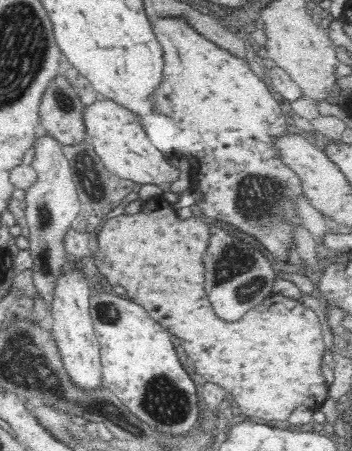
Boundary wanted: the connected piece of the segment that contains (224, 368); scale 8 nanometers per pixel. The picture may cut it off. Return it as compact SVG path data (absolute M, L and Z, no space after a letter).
M153 197L144 201L141 211L127 215L120 214L118 216L109 218L101 227L97 230L97 239L99 241L99 251L95 255L95 265L100 272L105 275L107 281L111 285L121 285L126 289L126 294L129 298L136 301L139 305L143 306L149 315L157 320L163 328L169 333L175 335L181 340L181 344L189 356L193 359L194 365L197 368L201 377L205 377L206 383L212 383L217 387L220 387L226 397L231 399L236 407L236 412L241 412L251 423L258 423L259 425L265 425L265 423L271 423L271 421L285 421L289 419L289 416L295 409L304 407L305 409L317 410L319 407L323 407L325 399L327 399L327 393L329 393L329 386L325 381L325 375L321 374L321 367L323 367L323 351L325 347L325 341L323 340L323 327L319 317L315 314L315 311L309 307L305 307L299 300L285 297L282 294L273 294L257 305L257 309L253 311L247 311L239 321L235 323L227 323L221 321L212 312L210 301L208 300L206 291L204 290L203 281L205 281L205 271L203 271L203 257L207 253L207 247L211 244L211 232L210 226L204 222L204 219L200 220L196 216L191 216L187 219L180 219L176 213L176 210L172 208L172 204L169 203L164 197Z

